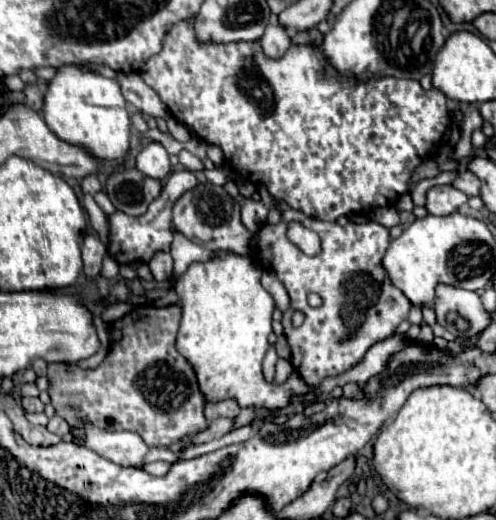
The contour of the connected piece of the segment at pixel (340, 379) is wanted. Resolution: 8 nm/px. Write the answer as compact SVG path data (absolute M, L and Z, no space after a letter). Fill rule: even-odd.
M391 335L389 339L375 343L361 357L361 363L357 363L355 367L351 367L349 371L345 371L345 375L326 378L321 383L321 391L324 394L329 394L335 387L343 387L349 381L355 381L359 385L365 383L365 381L369 381L371 377L379 375L387 367L387 361L391 359L391 355L395 355L397 351L401 351L407 345L407 341L409 341L407 335Z

